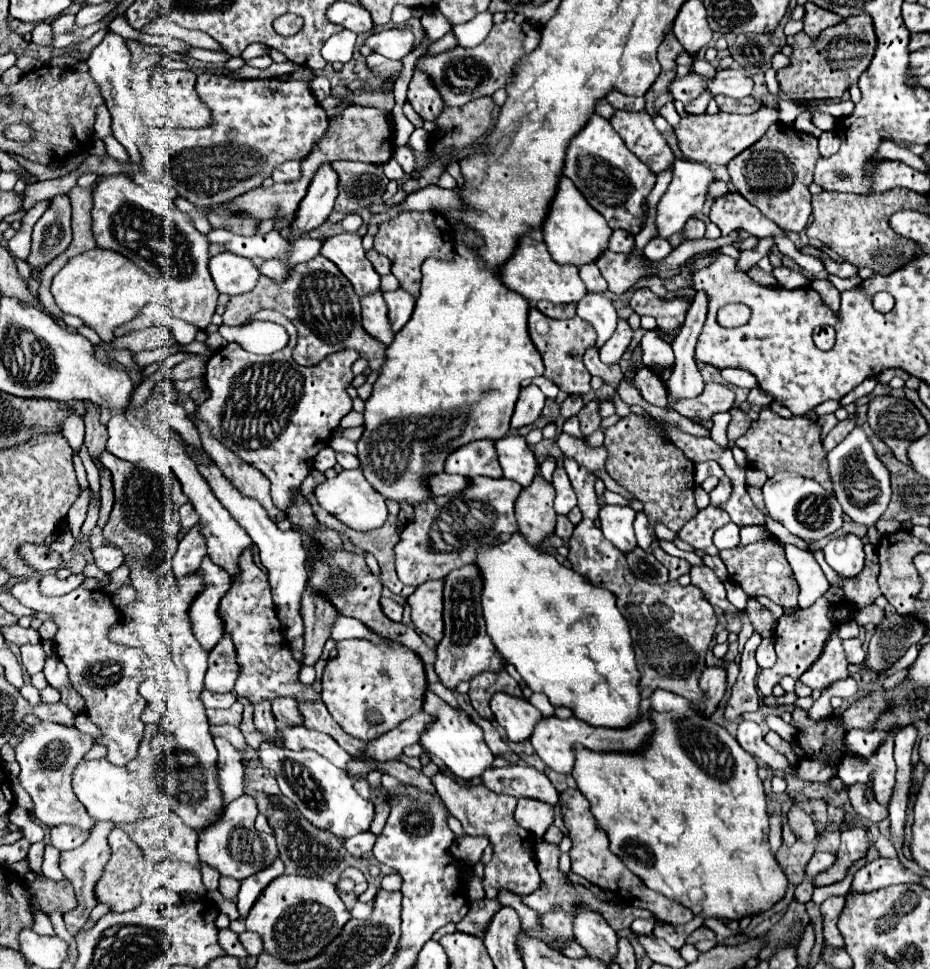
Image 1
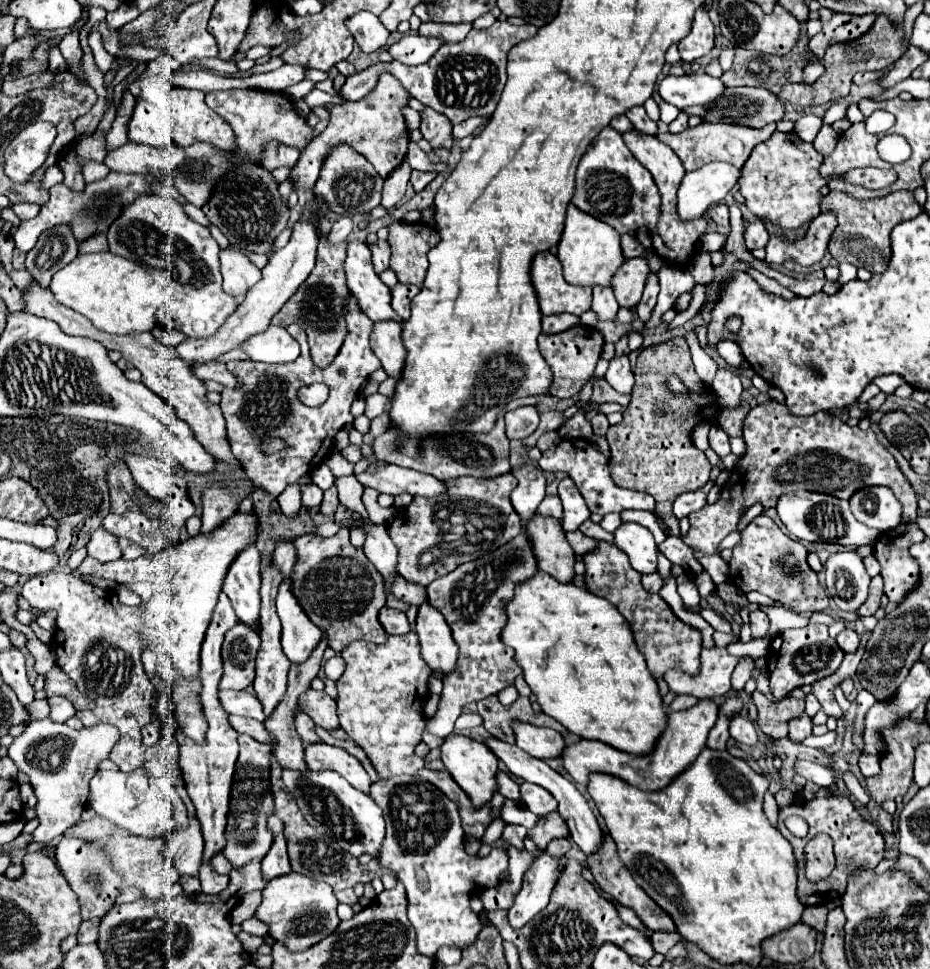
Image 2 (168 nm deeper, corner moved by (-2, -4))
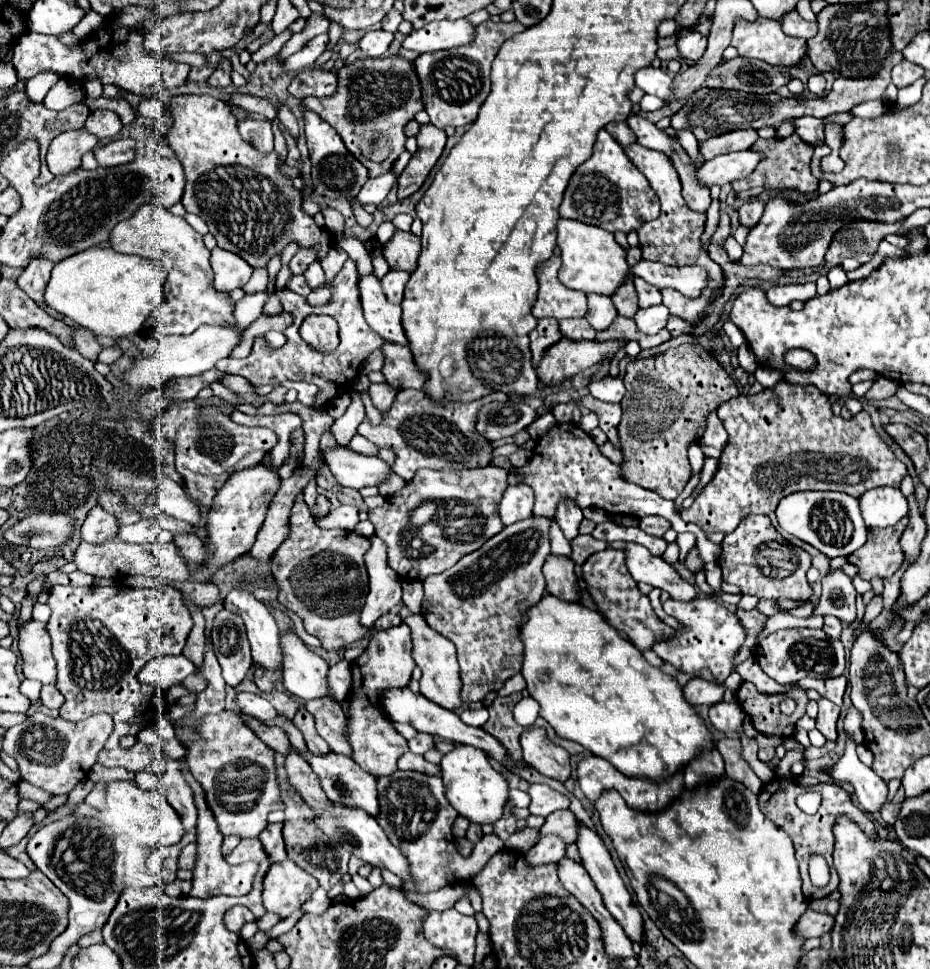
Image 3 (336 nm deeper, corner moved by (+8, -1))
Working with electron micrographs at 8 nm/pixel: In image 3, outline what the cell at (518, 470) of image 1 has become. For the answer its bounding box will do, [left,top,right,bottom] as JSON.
[500,485,534,525]

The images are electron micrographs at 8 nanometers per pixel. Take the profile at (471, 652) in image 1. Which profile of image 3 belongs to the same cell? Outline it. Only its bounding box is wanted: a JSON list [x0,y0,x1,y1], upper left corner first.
[422,517,550,703]

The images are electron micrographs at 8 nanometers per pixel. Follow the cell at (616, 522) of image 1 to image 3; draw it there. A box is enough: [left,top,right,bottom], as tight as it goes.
[624,541,698,601]

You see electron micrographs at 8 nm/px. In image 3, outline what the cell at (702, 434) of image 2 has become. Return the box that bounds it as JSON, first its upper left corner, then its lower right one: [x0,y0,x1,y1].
[688,443,704,475]

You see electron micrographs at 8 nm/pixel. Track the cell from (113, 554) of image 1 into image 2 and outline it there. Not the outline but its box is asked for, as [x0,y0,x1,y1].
[86,526,122,562]

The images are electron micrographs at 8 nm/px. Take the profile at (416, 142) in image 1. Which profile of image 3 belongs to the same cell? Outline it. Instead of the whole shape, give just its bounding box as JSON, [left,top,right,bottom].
[358,173,398,205]

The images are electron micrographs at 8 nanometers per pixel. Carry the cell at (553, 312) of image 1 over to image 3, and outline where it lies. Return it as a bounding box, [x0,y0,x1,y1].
[530,317,560,367]

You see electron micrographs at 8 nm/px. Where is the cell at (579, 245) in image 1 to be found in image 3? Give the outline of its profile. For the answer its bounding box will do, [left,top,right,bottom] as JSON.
[556,219,630,295]

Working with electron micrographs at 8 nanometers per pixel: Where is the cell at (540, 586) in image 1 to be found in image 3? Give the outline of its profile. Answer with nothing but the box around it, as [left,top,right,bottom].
[520,593,714,781]

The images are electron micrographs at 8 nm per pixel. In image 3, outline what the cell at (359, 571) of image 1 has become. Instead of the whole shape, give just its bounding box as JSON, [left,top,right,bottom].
[270,494,368,651]

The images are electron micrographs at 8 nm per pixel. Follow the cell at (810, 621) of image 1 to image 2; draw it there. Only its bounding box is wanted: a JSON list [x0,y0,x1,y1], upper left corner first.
[766,624,844,698]

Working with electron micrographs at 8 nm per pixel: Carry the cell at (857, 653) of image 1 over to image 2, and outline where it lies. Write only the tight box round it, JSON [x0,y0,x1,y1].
[836,628,860,652]

